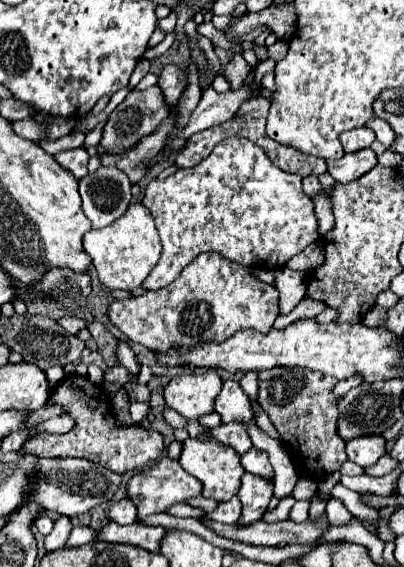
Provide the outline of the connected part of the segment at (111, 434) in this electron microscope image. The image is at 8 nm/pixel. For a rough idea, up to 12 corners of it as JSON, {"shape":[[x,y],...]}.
{"shape":[[73,373],[51,391],[75,427],[17,455],[83,457],[115,473],[157,463],[161,433],[117,425],[107,391]]}

